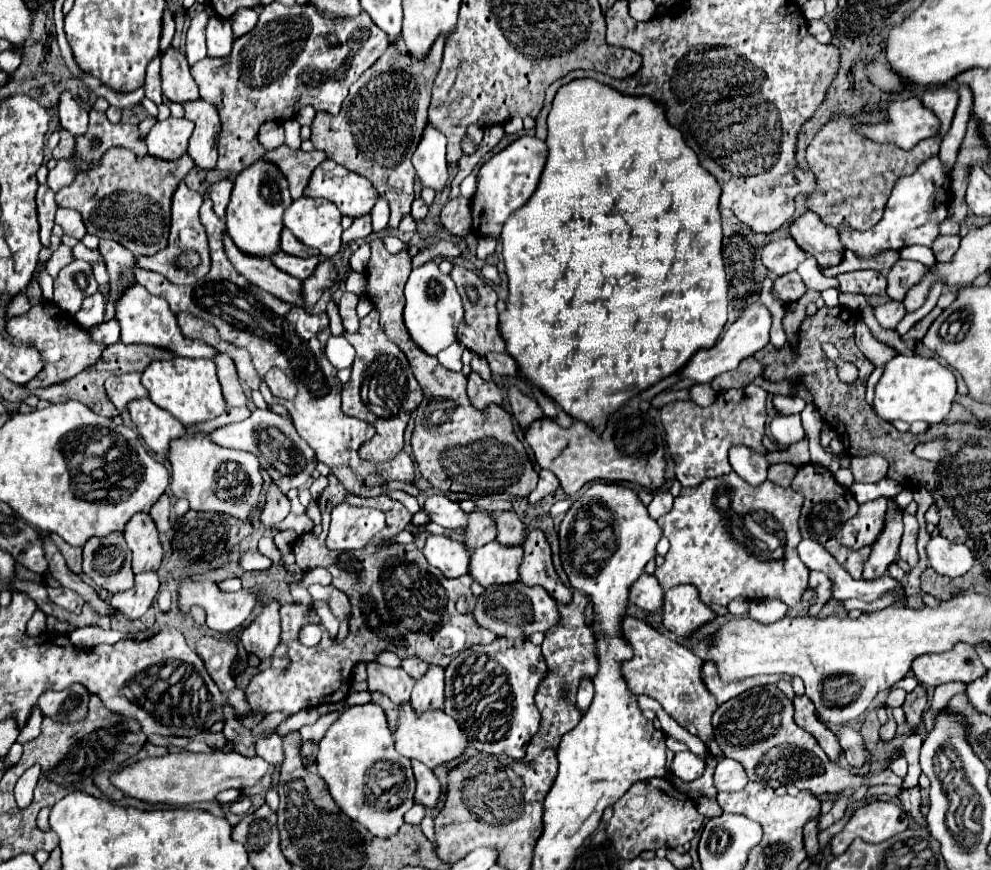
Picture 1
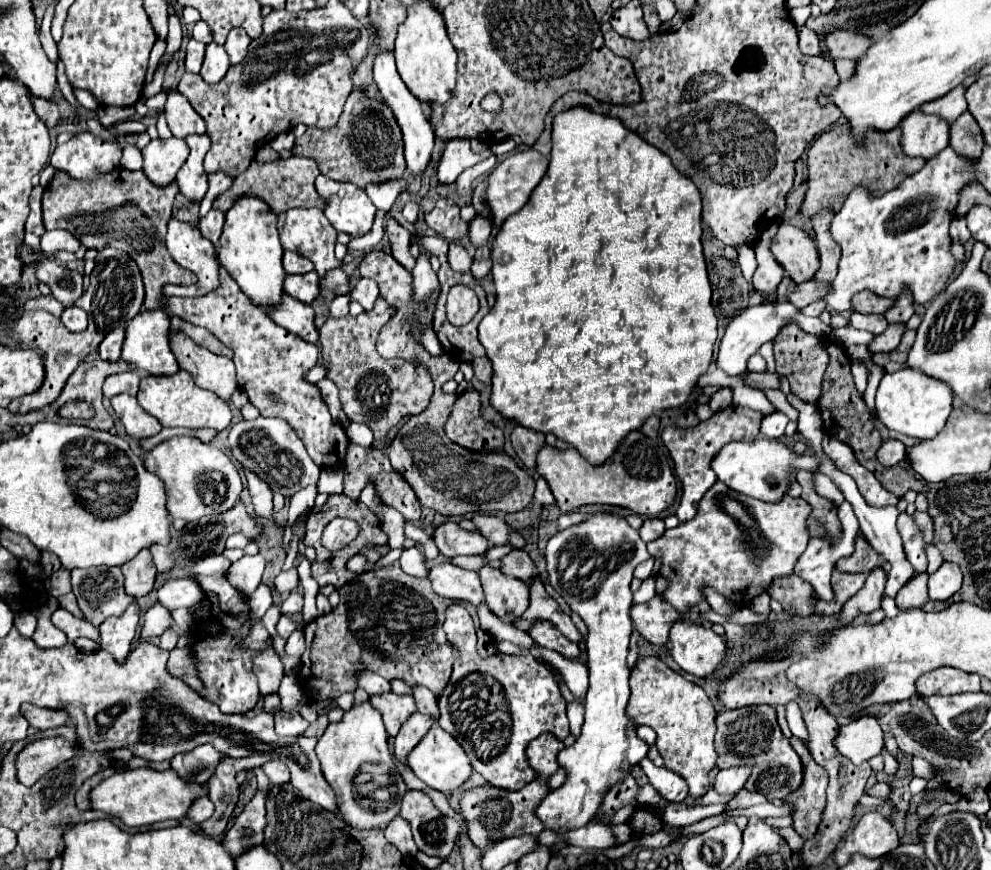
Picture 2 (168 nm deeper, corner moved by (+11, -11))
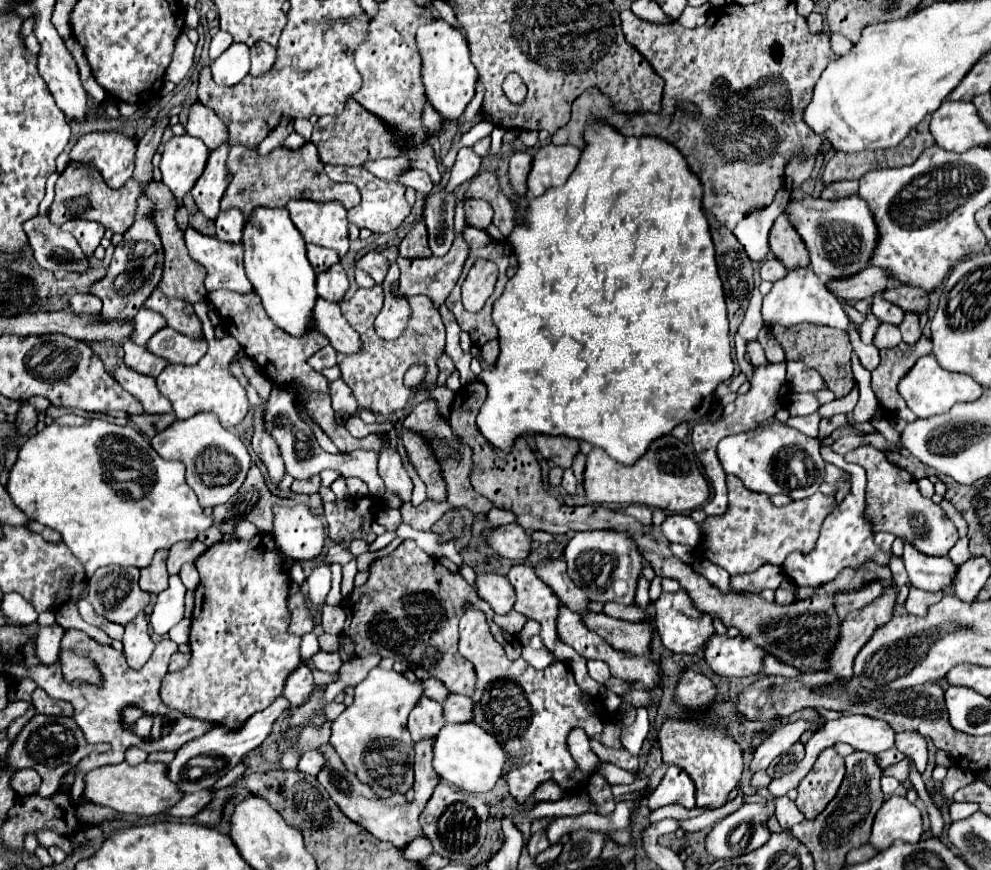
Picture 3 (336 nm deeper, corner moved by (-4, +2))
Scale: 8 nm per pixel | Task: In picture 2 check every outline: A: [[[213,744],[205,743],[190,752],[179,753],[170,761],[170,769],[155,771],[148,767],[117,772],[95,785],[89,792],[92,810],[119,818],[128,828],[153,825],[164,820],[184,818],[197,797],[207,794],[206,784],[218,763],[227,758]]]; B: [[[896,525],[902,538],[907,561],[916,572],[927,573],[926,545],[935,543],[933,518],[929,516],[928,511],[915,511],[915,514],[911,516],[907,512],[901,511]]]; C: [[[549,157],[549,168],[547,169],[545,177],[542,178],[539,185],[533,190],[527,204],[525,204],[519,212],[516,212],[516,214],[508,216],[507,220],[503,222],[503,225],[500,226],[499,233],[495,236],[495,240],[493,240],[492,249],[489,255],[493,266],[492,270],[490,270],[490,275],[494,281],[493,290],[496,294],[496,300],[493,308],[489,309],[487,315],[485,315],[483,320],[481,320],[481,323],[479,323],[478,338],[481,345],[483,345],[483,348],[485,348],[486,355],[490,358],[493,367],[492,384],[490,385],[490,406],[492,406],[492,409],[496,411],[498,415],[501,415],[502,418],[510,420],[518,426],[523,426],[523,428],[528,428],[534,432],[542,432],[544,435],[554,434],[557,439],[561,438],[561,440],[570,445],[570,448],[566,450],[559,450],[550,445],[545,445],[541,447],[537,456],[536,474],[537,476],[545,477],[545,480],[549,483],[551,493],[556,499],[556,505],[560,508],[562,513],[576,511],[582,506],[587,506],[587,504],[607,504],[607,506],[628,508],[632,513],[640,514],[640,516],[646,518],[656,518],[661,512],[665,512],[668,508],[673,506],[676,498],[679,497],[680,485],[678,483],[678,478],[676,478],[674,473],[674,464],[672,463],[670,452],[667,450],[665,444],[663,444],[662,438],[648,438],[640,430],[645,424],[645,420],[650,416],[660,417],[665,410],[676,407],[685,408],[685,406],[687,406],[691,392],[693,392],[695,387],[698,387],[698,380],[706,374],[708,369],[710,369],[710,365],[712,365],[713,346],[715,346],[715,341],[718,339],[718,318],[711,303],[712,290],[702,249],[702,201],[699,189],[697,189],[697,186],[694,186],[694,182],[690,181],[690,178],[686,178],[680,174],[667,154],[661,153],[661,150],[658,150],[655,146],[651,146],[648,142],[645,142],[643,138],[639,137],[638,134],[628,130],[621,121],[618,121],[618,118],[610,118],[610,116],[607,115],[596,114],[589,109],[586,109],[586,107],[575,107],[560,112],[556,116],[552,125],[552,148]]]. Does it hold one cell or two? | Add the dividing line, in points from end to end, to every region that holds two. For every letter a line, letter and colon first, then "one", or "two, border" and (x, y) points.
A: two, border (170, 769), (188, 783), (205, 786)
B: two, border (912, 515), (914, 524), (922, 534), (926, 544)
C: two, border (639, 431), (631, 431), (602, 464), (592, 465), (574, 447), (570, 447)

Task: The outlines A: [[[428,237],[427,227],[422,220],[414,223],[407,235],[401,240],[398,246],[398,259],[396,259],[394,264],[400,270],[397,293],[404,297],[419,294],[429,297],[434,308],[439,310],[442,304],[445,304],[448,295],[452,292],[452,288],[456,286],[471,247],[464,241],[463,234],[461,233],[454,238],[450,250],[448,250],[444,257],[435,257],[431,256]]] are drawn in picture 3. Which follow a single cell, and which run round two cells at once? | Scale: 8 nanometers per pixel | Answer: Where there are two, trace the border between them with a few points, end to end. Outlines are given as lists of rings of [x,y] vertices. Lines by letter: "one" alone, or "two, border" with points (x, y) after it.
A: two, border (399, 254), (412, 258), (430, 256)

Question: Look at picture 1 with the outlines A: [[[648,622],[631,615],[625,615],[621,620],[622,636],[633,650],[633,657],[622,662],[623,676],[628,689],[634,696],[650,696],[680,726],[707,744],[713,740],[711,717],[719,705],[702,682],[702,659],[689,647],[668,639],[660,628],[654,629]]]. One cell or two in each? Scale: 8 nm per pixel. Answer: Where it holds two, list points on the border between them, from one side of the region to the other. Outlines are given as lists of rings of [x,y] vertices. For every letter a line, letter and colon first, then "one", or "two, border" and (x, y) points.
A: one

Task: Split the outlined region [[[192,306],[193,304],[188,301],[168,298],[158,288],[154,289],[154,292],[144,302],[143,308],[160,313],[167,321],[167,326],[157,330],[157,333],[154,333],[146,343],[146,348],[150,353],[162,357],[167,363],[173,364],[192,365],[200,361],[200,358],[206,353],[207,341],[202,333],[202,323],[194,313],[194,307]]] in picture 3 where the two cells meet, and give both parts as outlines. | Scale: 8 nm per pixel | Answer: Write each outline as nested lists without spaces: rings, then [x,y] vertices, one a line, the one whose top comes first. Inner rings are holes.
[[[157,288],[150,294],[143,308],[160,313],[167,326],[191,338],[204,338],[202,323],[194,313],[193,304],[183,299],[168,298]]]
[[[168,326],[154,333],[146,348],[150,353],[165,359],[167,363],[192,365],[200,361],[207,350],[204,338],[191,338]]]

